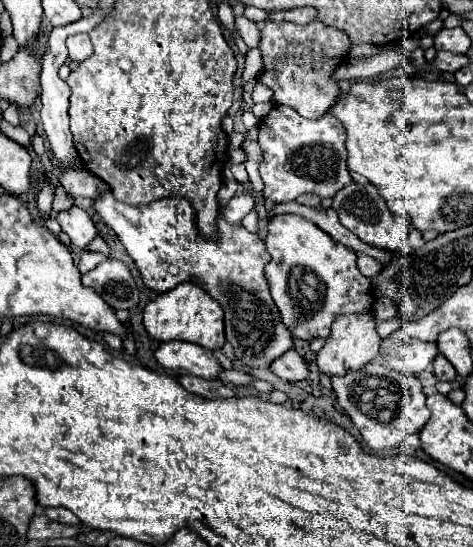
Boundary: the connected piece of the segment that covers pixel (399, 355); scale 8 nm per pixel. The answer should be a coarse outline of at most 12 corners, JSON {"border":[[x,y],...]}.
{"border":[[412,338],[394,346],[386,364],[420,374],[430,368],[438,346]]}

